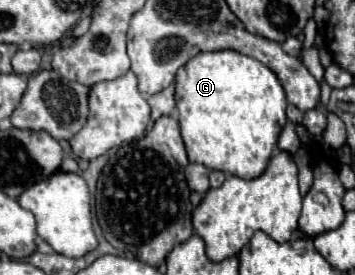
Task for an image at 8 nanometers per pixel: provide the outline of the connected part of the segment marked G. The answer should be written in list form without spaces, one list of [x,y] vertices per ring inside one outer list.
[[[235,50],[199,52],[185,66],[181,66],[175,76],[175,102],[189,162],[199,162],[207,168],[229,172],[241,178],[257,178],[267,168],[279,134],[287,124],[287,96],[277,74],[263,62]]]

